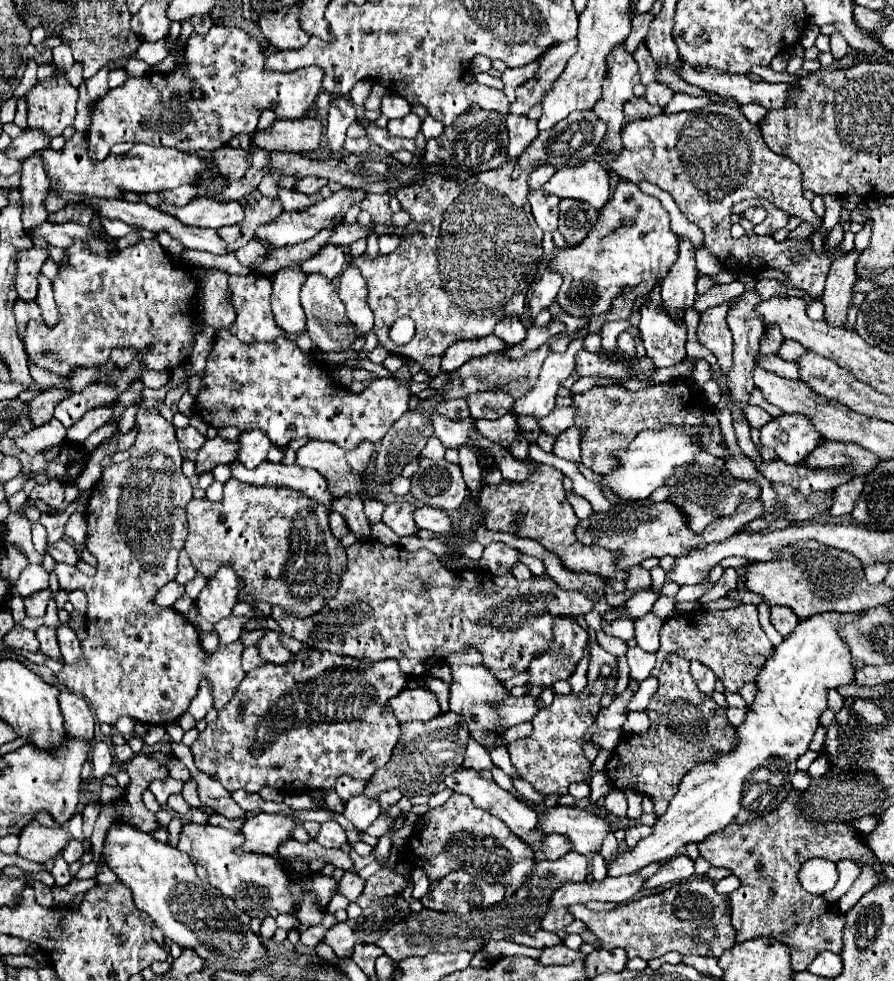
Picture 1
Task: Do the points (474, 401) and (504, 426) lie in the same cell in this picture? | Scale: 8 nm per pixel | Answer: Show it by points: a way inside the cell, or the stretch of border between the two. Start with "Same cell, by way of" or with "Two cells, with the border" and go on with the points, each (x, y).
Two cells, with the border (473, 418), (486, 418), (488, 420), (496, 420), (509, 413)

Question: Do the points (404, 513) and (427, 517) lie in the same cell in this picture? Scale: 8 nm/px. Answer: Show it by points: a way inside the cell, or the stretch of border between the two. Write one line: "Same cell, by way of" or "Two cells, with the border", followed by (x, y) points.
Two cells, with the border (418, 504), (416, 513), (414, 514), (414, 518), (416, 519), (416, 524), (421, 529)

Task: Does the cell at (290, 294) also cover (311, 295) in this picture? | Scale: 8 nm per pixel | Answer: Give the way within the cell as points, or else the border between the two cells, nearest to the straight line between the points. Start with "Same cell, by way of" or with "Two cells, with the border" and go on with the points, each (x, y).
Two cells, with the border (305, 333), (307, 320), (305, 312), (302, 308), (300, 294), (302, 291), (303, 283), (306, 281), (307, 275)

